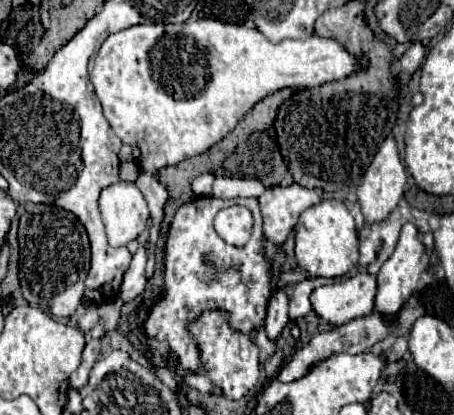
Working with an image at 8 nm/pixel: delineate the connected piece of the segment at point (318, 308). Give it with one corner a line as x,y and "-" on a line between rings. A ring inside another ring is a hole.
356,274
344,282
320,286
312,292
312,310
332,326
342,326
374,310
376,276

